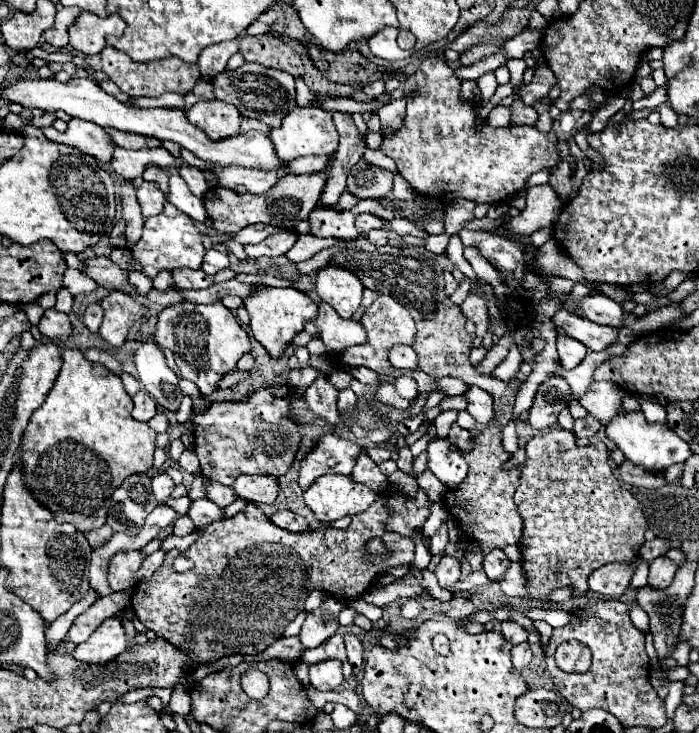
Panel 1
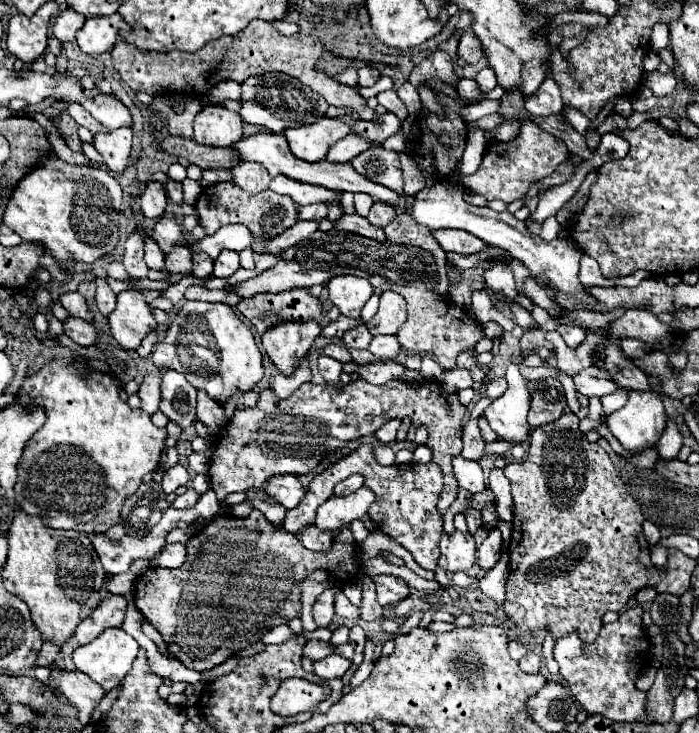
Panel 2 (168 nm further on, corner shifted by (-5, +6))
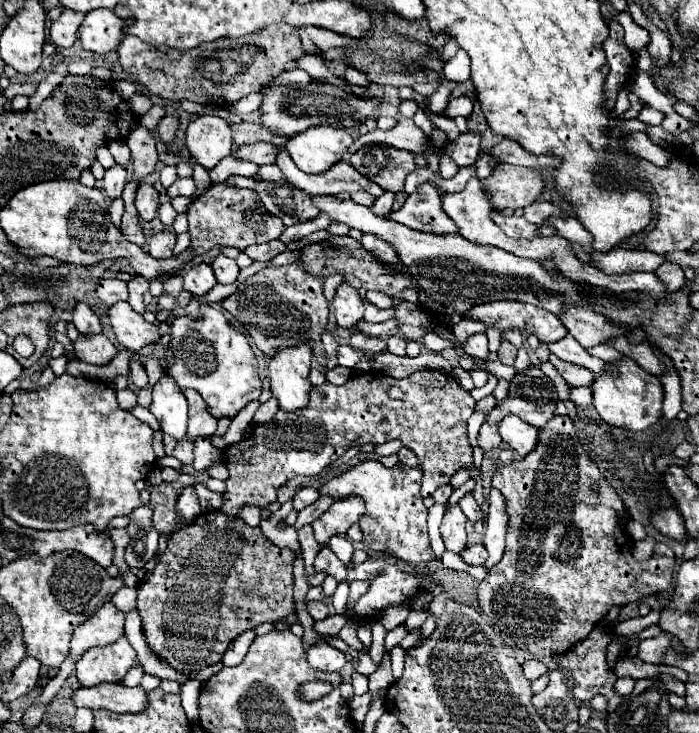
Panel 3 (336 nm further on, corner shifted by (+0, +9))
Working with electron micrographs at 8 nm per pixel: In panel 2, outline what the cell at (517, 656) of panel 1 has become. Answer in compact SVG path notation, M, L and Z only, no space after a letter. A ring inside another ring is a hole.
M529 651L529 653L521 659L519 665L521 665L521 669L523 669L525 673L541 673L541 669L543 669L543 659L541 659L539 653Z

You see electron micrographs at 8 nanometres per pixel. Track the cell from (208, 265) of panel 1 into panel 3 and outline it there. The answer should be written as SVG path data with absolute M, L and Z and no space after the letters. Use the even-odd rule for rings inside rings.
M218 254L218 256L214 258L212 270L214 270L214 276L216 276L216 280L218 280L220 284L232 284L232 282L236 282L238 272L240 272L236 260L232 260L232 258L224 256L224 254Z

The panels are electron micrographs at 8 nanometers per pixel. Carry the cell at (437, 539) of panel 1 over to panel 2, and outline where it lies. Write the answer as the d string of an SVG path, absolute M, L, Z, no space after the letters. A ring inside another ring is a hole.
M359 379L359 381L351 381L351 383L343 385L343 389L337 389L335 385L329 385L329 383L323 383L323 385L305 383L285 401L277 399L273 389L265 389L259 393L259 403L253 409L237 411L233 421L219 433L221 437L215 441L215 453L217 455L215 455L211 469L209 469L211 489L215 491L219 503L225 505L225 499L229 493L247 491L251 487L265 489L267 479L273 475L307 475L327 455L343 449L343 445L347 441L361 439L363 435L371 435L391 419L409 417L415 427L421 427L421 425L427 427L429 439L425 445L433 453L431 461L435 465L439 465L439 469L443 471L443 491L439 495L437 507L441 513L445 513L449 509L449 505L455 501L453 491L457 489L457 481L455 481L455 473L453 473L453 457L457 457L463 449L461 427L463 427L465 415L467 415L467 407L459 403L457 393L447 393L441 387L441 383L437 383L437 381L433 381L433 383L425 381L419 385L411 385L411 383L401 381L401 379L391 379L385 385L371 385L365 379Z

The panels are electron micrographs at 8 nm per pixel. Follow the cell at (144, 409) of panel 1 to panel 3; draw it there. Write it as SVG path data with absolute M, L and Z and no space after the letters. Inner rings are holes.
M130 360L130 374L134 380L140 380L136 386L138 388L146 388L148 384L148 376L144 366L138 362L138 360Z

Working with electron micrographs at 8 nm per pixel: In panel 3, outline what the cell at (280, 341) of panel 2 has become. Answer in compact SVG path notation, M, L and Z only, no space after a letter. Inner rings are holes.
M308 344L280 346L270 358L268 378L272 382L272 394L278 398L282 410L292 412L308 404L308 392L312 390L308 380L310 360L312 348Z

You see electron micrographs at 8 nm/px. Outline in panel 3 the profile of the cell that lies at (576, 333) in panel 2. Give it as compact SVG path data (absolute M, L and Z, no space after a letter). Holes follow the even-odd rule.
M488 302L474 306L466 312L468 318L480 320L486 326L496 326L498 330L518 328L520 332L536 334L540 342L558 342L568 334L562 322L550 314L548 310L540 310L538 306L528 306L526 302Z

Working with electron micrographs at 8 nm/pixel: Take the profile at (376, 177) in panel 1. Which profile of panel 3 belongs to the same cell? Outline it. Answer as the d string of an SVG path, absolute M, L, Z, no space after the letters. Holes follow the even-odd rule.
M368 144L352 154L350 164L388 192L404 190L404 178L416 168L414 156L408 150L398 150L386 144Z

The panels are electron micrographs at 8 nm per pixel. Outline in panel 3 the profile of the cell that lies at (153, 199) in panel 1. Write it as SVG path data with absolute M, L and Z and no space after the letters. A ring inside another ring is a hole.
M140 184L136 192L136 210L138 216L146 222L154 220L158 216L158 206L160 206L160 194L152 184Z

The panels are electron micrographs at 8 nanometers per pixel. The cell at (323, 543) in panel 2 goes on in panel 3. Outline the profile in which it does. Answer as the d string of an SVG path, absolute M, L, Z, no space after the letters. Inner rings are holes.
M320 546L318 554L316 554L316 562L314 562L316 572L326 572L334 578L338 578L340 582L346 580L346 566L338 560L338 556L330 550L330 546Z

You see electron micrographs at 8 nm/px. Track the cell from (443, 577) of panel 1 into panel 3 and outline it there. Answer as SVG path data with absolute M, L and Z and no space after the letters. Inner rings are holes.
M458 506L448 508L440 526L446 550L460 554L466 548L466 528L464 528L464 520L466 516L462 514L462 510Z

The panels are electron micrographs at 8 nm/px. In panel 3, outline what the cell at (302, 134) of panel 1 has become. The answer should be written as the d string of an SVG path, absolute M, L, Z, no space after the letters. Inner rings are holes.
M316 126L290 136L286 150L300 170L318 174L342 160L350 144L352 136L344 128Z

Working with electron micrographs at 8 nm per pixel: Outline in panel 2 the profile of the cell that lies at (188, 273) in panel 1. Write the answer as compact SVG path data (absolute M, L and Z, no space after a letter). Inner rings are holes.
M177 245L169 253L165 253L165 271L169 275L173 275L173 273L191 275L189 273L189 265L191 265L191 253L183 245Z

